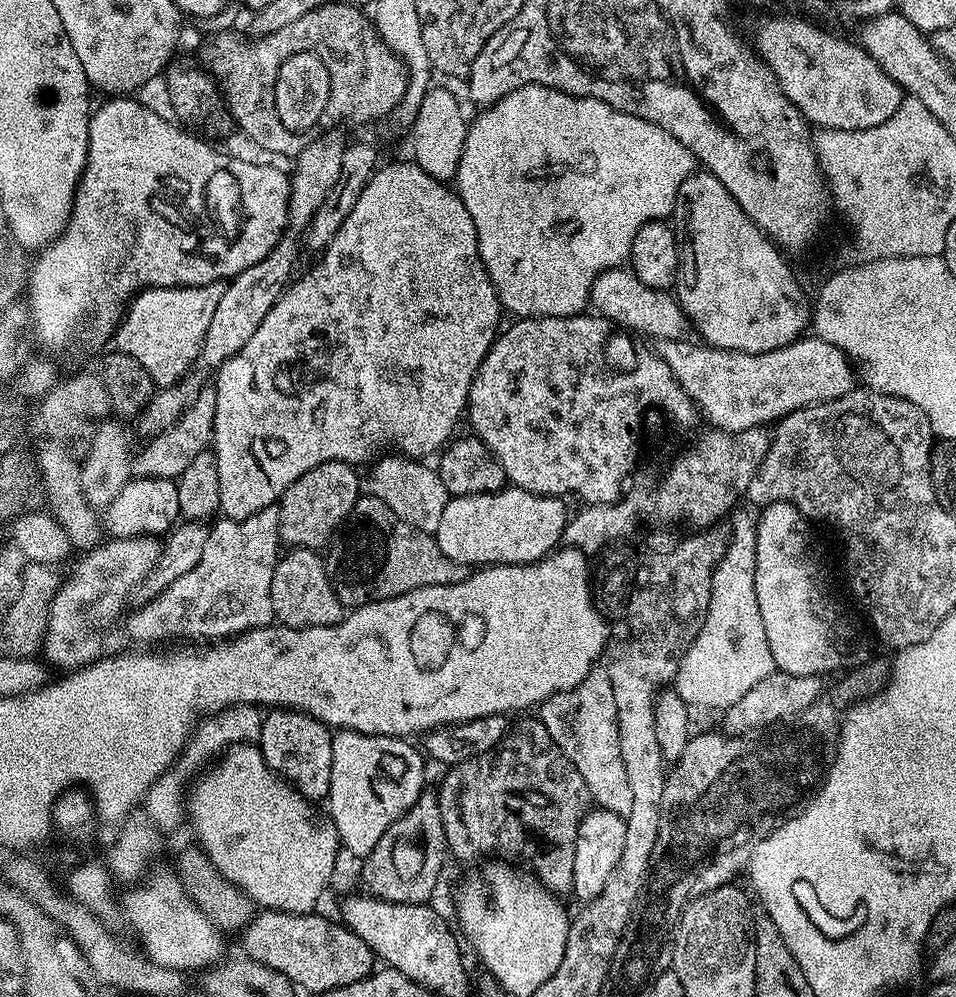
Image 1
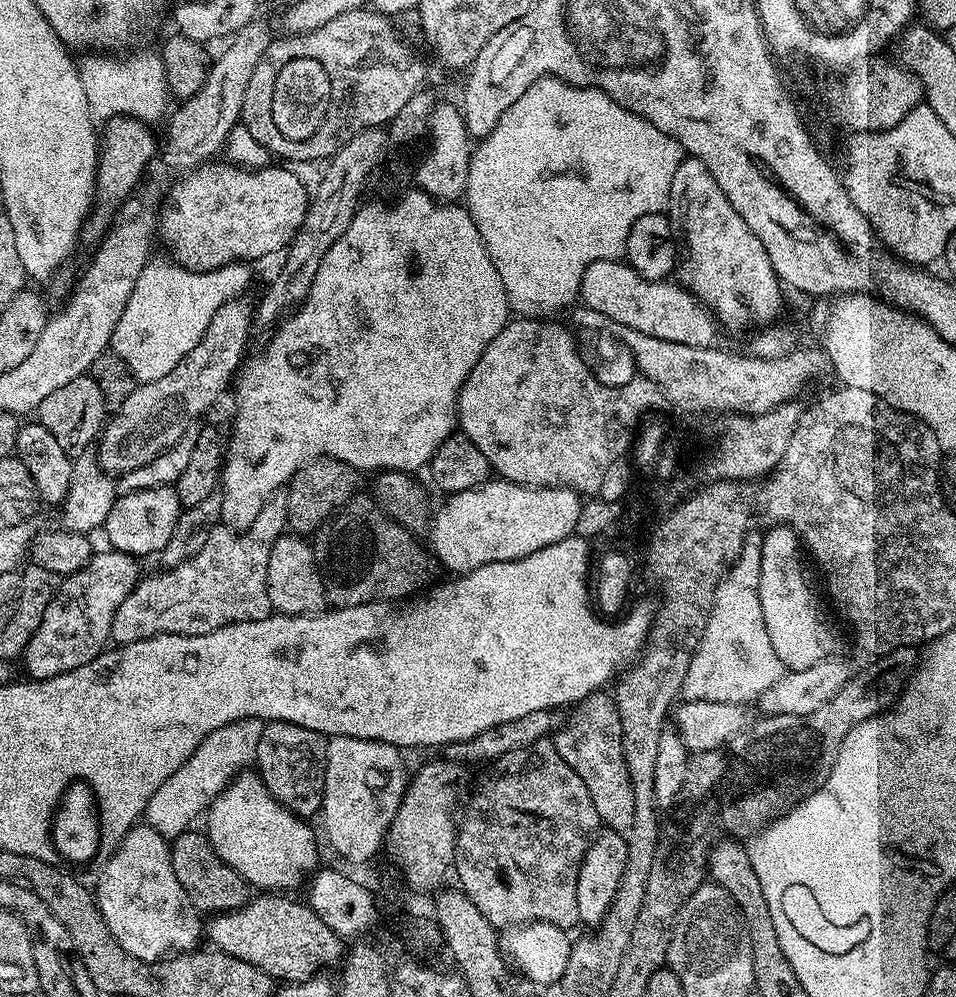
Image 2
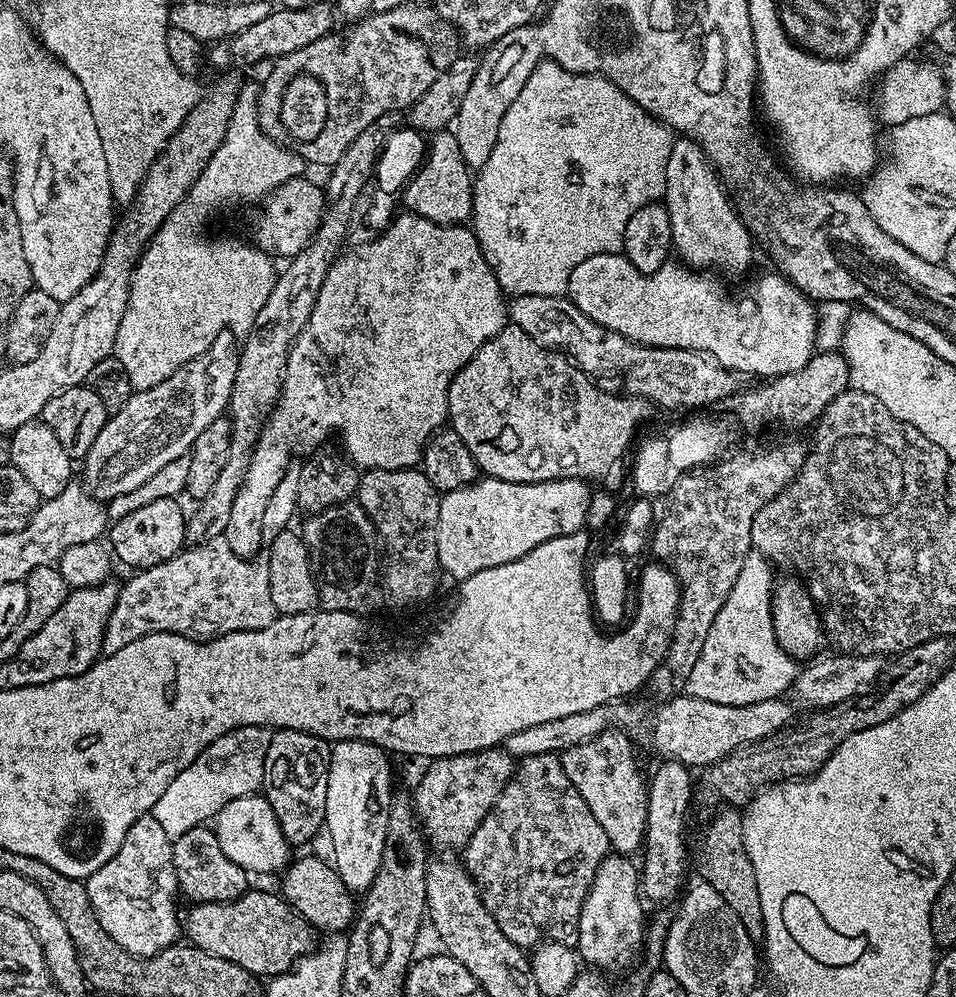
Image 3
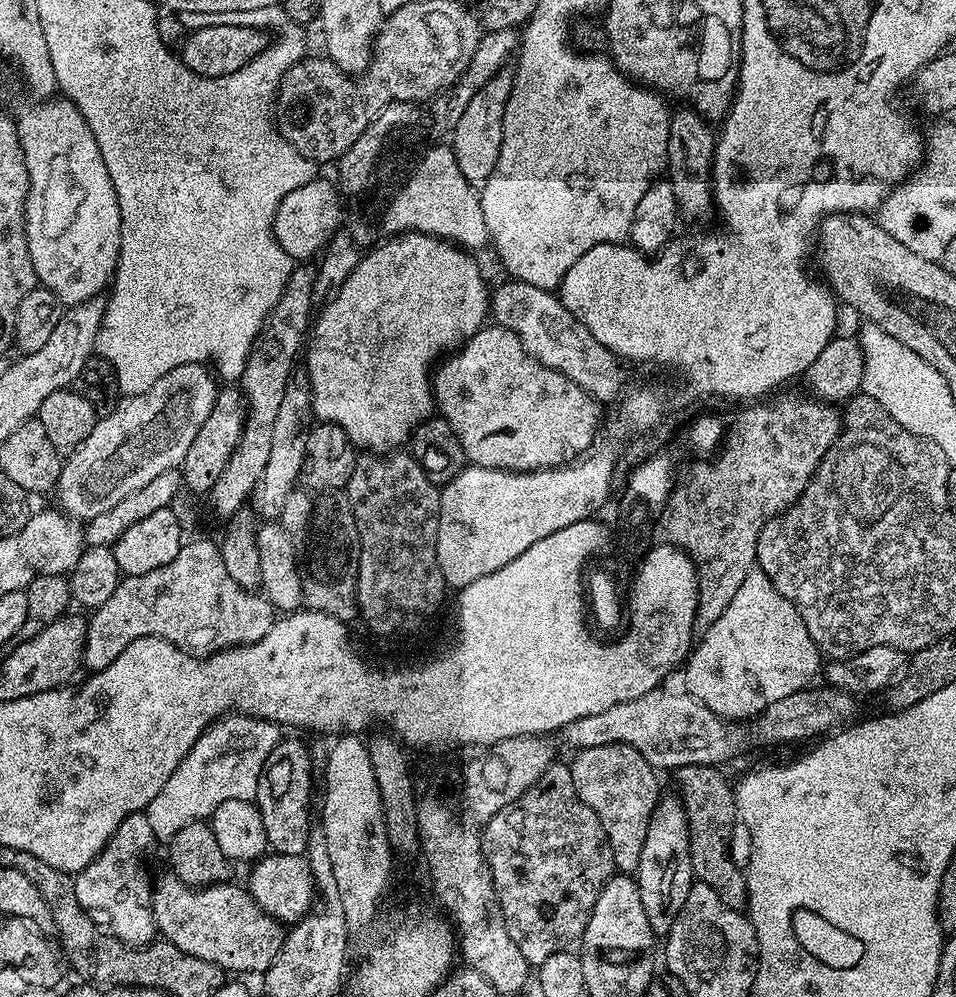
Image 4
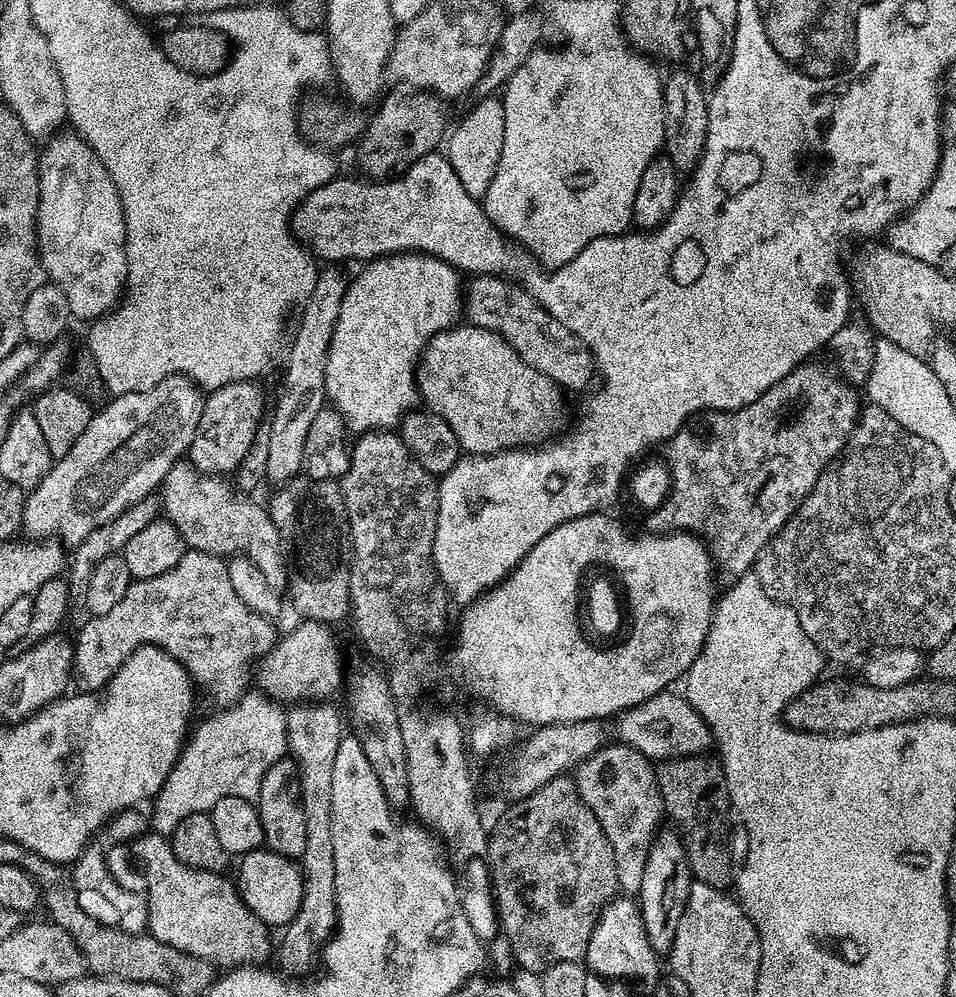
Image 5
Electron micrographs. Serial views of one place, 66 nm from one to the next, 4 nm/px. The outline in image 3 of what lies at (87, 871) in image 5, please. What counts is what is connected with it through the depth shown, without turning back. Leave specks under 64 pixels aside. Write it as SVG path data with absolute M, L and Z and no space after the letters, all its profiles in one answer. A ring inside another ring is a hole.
M150 814L143 816L138 818L138 822L134 822L134 826L130 826L130 830L126 830L126 838L118 854L114 854L114 858L110 858L110 862L106 862L102 870L90 874L86 881L86 891L88 900L96 911L96 921L117 944L129 950L139 950L144 956L153 956L181 939L182 920L179 915L176 917L178 889L172 861L172 841L166 838L162 826L158 826L158 818Z

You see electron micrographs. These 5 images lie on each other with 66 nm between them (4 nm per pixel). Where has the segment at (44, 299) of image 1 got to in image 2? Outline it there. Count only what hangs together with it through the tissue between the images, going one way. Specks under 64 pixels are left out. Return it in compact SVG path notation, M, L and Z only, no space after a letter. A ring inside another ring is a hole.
M113 116L102 128L102 139L98 144L98 163L96 166L96 199L94 207L86 221L87 231L92 231L96 238L103 237L114 209L123 204L137 191L136 183L144 176L148 168L148 159L157 155L158 140L152 137L153 129L142 120L130 116ZM205 162L199 168L193 168L172 188L172 193L168 196L168 201L162 204L158 212L158 240L164 243L164 248L168 252L172 252L171 259L175 263L181 264L183 268L189 272L212 272L216 268L221 268L227 264L235 264L237 262L253 262L252 260L260 260L263 256L272 256L283 253L288 245L292 243L294 237L300 232L300 227L304 224L304 216L308 213L308 205L310 203L310 188L307 188L294 173L291 167L280 166L284 168L264 168L261 172L247 172L244 168L235 168L232 164L216 164L217 162Z

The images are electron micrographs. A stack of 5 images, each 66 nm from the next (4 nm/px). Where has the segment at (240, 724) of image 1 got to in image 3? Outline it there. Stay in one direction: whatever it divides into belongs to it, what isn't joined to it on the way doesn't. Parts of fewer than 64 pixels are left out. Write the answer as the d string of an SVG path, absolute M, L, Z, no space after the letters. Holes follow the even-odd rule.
M236 728L208 745L189 768L177 774L150 813L158 818L158 826L162 826L168 840L176 840L191 828L207 825L234 798L251 796L263 785L269 735L267 728Z

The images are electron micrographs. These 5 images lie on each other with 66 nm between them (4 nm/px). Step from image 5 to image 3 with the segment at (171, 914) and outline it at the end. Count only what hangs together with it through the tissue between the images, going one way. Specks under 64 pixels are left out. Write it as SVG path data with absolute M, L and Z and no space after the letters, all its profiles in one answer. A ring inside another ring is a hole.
M249 890L230 902L192 904L188 917L185 915L182 920L187 943L206 954L214 954L214 958L226 958L226 962L242 966L254 978L282 975L295 960L317 947L318 936L308 921L297 916L287 901L273 892Z

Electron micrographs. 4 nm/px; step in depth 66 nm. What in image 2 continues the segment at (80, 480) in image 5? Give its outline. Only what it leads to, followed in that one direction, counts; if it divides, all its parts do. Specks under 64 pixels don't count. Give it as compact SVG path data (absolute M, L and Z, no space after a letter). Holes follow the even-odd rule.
M244 298L223 304L210 320L210 326L206 326L206 334L198 346L194 346L194 350L190 350L166 378L140 384L130 395L123 397L115 409L116 417L105 423L98 437L101 469L116 478L127 477L128 473L144 468L167 448L173 448L183 436L189 435L191 428L188 427L203 412L210 411L227 388L229 391L234 373L245 359L244 347L252 328L254 312L251 307L248 309Z

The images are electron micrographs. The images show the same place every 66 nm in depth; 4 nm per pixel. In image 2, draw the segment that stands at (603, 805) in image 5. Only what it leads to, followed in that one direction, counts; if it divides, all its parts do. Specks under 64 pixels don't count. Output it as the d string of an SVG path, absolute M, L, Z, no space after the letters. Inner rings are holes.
M604 690L594 692L571 709L568 725L555 729L554 747L566 766L586 782L586 790L590 790L601 825L624 834L634 822L634 790L630 786L630 774L622 754L622 722L618 718L616 701L606 693Z

